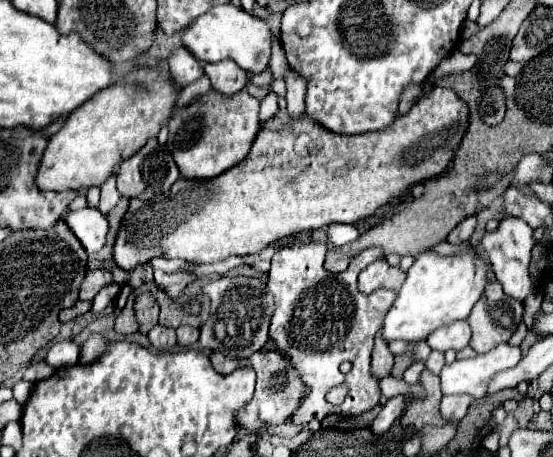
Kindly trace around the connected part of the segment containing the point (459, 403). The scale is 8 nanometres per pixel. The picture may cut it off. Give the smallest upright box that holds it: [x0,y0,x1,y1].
[441,395,471,423]

